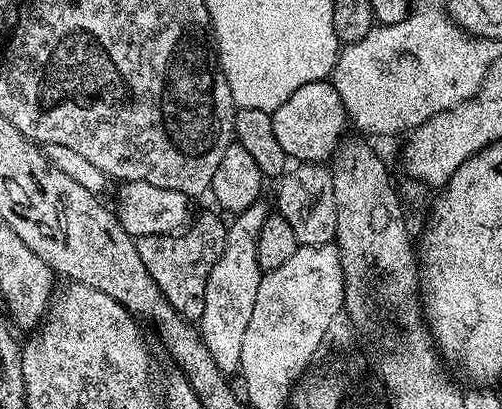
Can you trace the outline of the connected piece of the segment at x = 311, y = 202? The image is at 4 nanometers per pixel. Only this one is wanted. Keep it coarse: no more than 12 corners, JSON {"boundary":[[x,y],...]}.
{"boundary":[[295,164],[278,179],[277,212],[300,246],[329,246],[337,200],[326,165]]}

